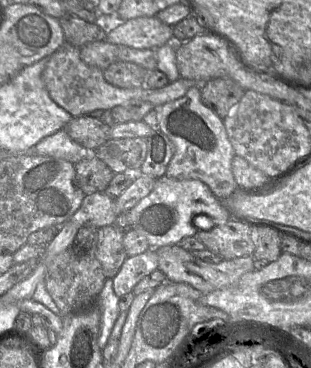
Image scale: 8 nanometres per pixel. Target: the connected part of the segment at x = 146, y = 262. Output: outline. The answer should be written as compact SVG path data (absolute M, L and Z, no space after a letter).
M150 248L142 254L128 256L118 274L112 278L114 292L118 297L132 292L140 280L157 269L156 249Z

